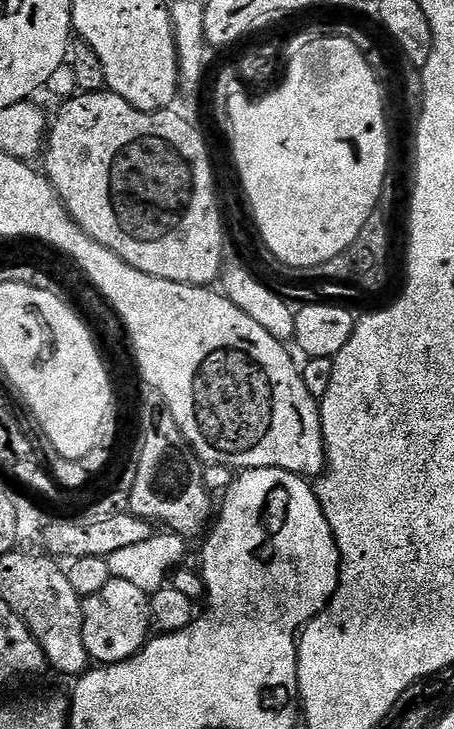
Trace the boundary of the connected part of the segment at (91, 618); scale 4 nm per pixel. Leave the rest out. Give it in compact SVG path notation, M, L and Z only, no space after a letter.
M111 580L98 590L98 594L87 597L84 605L82 636L89 657L97 665L117 664L138 654L153 635L152 615L148 609L149 593L138 590L130 582Z

